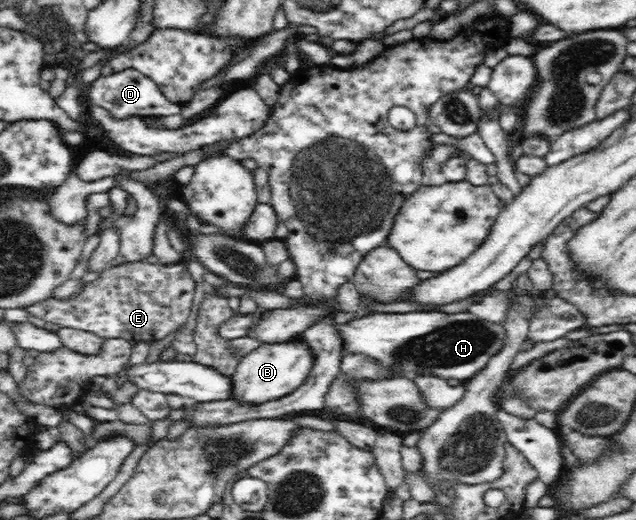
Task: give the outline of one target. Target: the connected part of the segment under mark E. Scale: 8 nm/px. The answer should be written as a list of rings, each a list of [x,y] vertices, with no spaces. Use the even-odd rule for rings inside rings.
[[[123,262],[102,270],[96,280],[86,282],[82,291],[68,299],[52,297],[34,306],[20,308],[61,328],[82,330],[101,338],[131,340],[134,344],[140,341],[152,343],[164,339],[186,323],[194,288],[185,262],[168,265]]]

